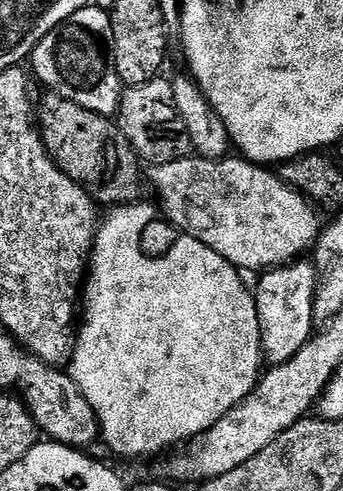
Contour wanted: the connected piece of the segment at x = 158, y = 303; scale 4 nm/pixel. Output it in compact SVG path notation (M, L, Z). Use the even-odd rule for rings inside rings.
M133 204L131 206L114 206L103 215L96 227L96 239L92 241L90 261L86 271L86 281L82 287L82 317L78 322L76 347L67 363L67 373L71 374L74 384L88 398L90 408L94 408L94 416L100 422L100 438L120 458L148 458L151 454L163 455L173 448L179 447L189 438L198 438L222 420L226 412L230 412L250 393L262 377L262 355L260 353L260 329L258 328L258 312L256 300L251 289L244 287L241 271L231 266L214 248L206 248L198 240L187 236L177 237L172 251L164 258L147 258L142 252L140 241L146 224L157 217L155 205Z

